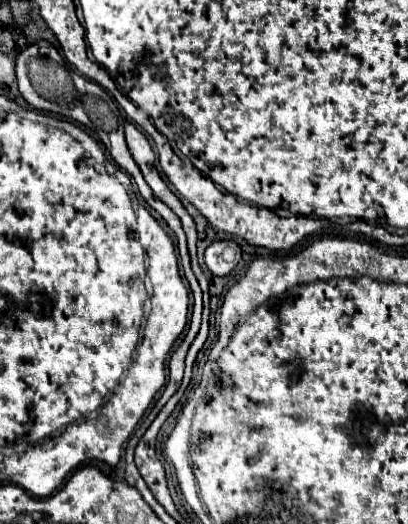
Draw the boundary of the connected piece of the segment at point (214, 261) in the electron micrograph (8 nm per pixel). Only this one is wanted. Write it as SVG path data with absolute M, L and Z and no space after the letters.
M215 241L205 251L205 265L217 277L229 275L237 267L239 259L241 249L235 241Z

